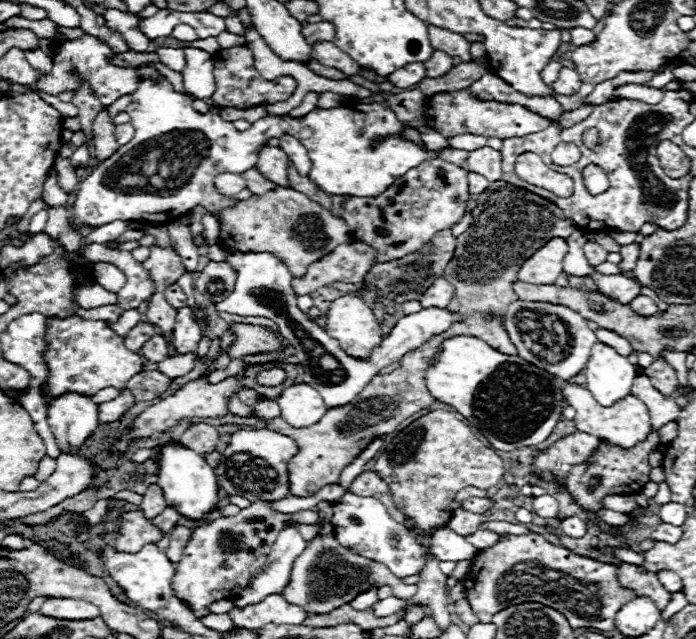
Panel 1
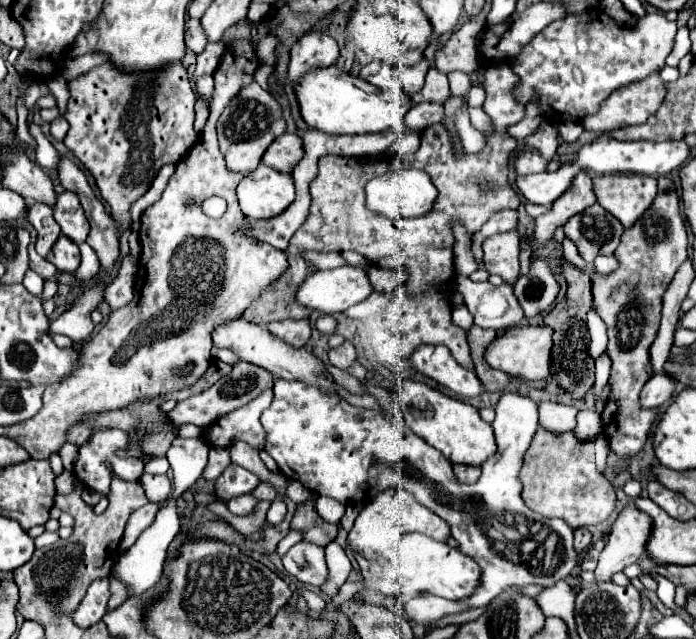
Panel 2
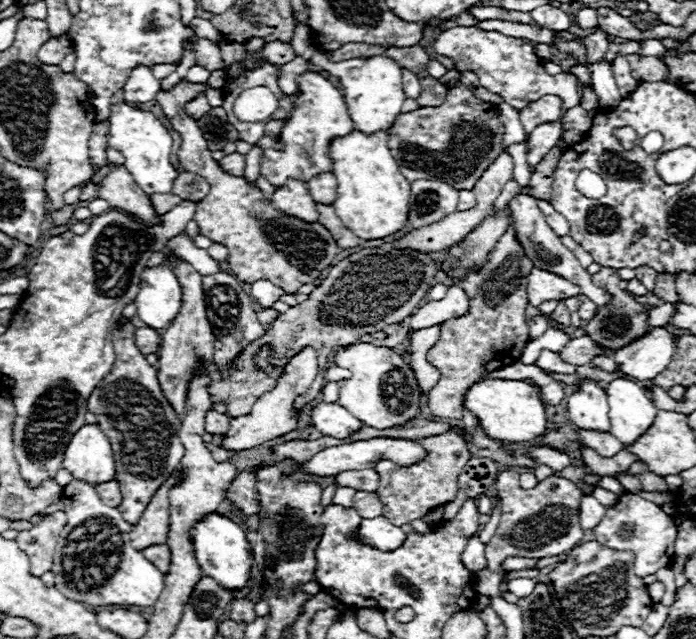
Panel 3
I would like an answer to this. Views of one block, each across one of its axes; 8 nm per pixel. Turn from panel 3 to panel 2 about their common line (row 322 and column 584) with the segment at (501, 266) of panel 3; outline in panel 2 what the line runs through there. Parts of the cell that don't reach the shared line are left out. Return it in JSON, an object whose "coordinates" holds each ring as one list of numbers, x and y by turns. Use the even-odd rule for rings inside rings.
{"coordinates":[[538,428,534,440,524,456,520,470,522,500,524,504,546,518,562,518,572,530,604,522,616,502,612,484,596,472,594,444,580,442,572,432,554,434,546,428]]}

